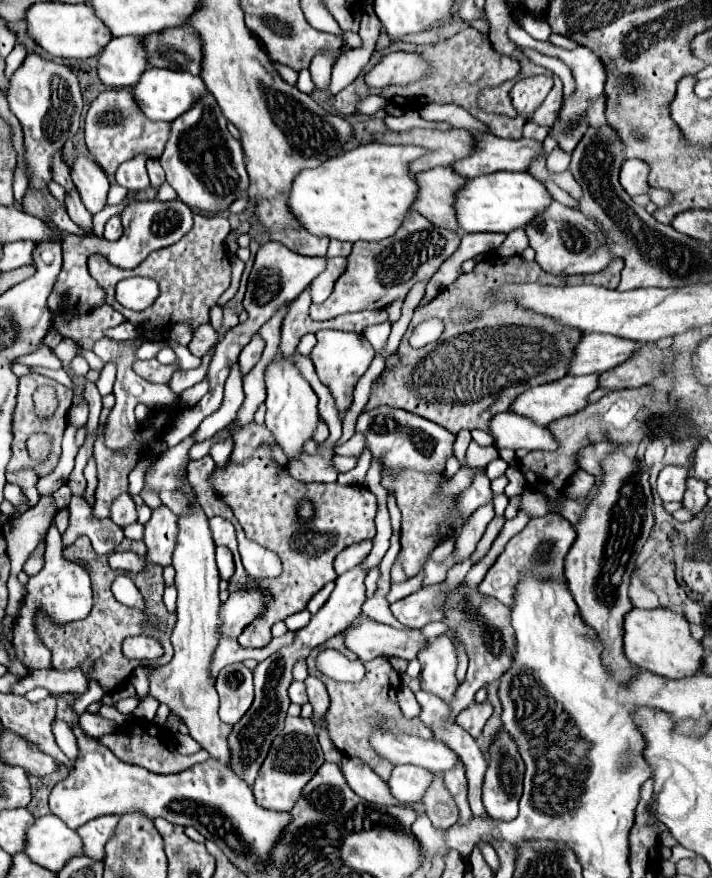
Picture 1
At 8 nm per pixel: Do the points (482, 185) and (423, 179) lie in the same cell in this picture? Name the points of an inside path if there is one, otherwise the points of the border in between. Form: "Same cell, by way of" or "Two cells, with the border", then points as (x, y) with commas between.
Two cells, with the border (461, 234), (458, 222), (456, 221), (453, 204), (455, 201), (455, 194), (459, 191), (459, 188), (463, 187), (463, 184), (466, 182), (466, 179)

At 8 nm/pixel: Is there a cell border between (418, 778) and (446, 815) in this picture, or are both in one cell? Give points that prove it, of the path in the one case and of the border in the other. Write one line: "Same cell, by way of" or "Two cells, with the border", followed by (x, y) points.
Two cells, with the border (422, 802), (423, 794), (431, 785), (431, 782), (433, 782), (434, 775)

